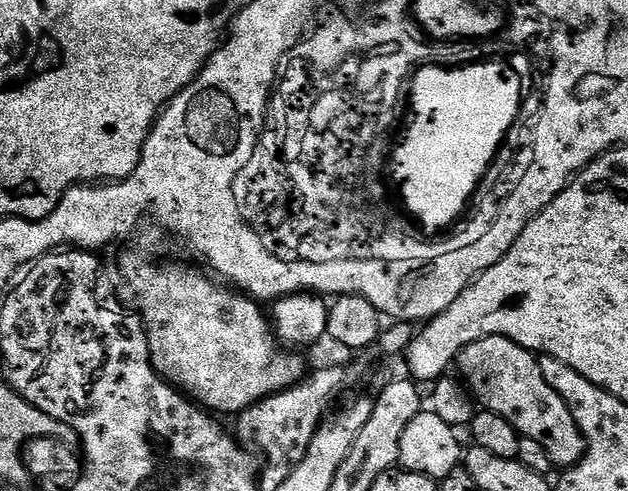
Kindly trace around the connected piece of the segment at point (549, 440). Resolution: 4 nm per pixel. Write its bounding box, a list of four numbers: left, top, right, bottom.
[457,336,585,470]

